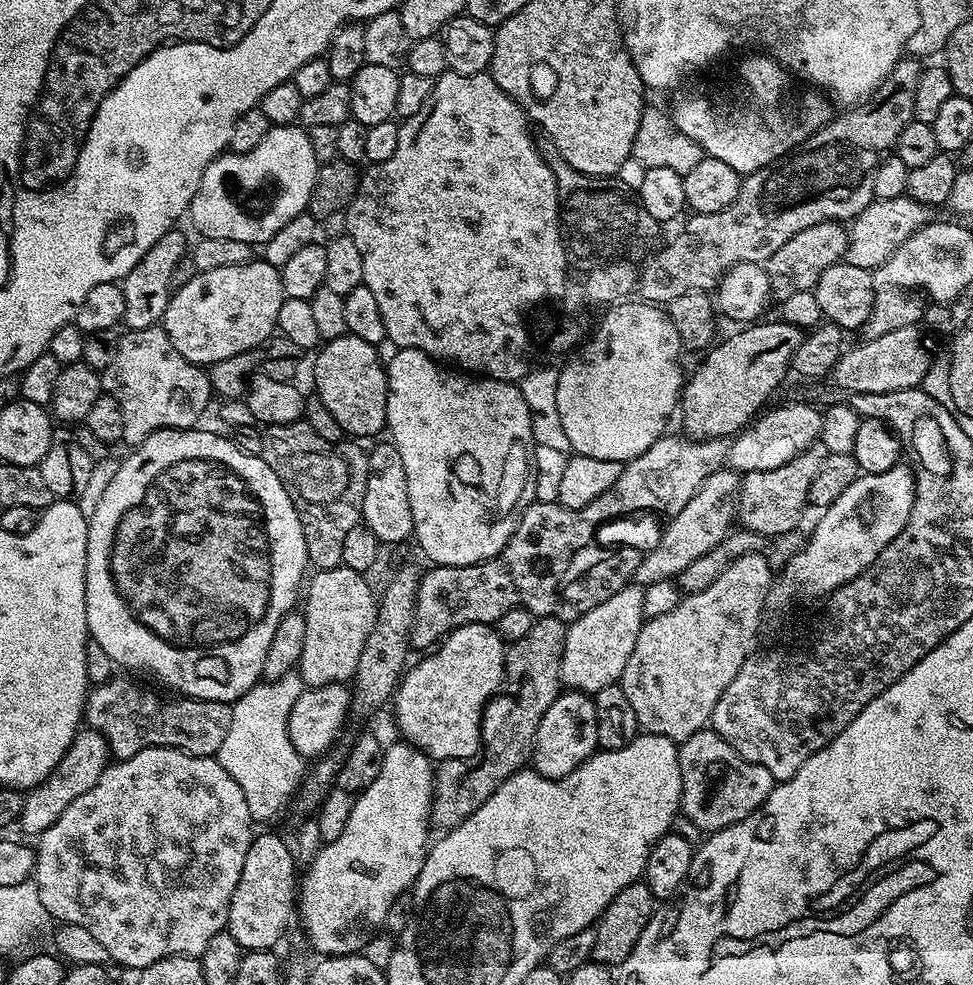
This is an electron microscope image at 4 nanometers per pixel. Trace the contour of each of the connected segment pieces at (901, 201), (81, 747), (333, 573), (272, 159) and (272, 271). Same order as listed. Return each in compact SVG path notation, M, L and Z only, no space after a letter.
M907 194L898 198L873 199L862 214L858 214L855 220L851 221L848 228L848 245L844 251L843 263L850 266L862 266L869 270L882 266L910 234L922 230L926 225L933 223L933 209L927 208L924 204L914 202Z
M81 727L76 737L70 742L66 754L62 754L62 762L58 762L58 766L54 766L51 774L24 796L18 828L29 832L32 838L39 837L41 832L54 826L54 822L58 822L58 814L62 814L62 810L66 810L66 806L70 806L74 798L86 794L86 790L90 790L94 782L98 782L98 778L109 763L110 753L106 738L102 738L102 734L98 734L90 727Z
M341 566L325 568L317 571L315 575L312 581L307 581L306 595L302 600L306 643L302 645L302 658L298 665L298 675L309 688L318 688L323 684L344 684L355 677L362 646L366 646L366 638L370 638L370 630L374 630L378 607L377 593L372 593L372 588L368 585L369 577L365 573Z
M269 127L266 138L254 150L221 154L208 163L191 202L190 217L201 237L234 238L234 242L263 246L286 222L309 207L317 171L314 146L310 146L303 127Z
M253 259L251 264L222 266L218 270L196 272L192 277L171 293L168 308L164 312L162 327L170 342L191 364L211 366L220 360L247 353L248 348L260 344L276 328L278 310L286 297L280 284L280 269L264 263L263 259Z

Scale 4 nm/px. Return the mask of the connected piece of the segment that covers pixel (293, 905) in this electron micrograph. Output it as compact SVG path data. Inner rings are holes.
M268 832L265 836L257 835L246 854L246 866L242 866L242 878L238 878L238 886L234 886L234 898L230 898L228 907L227 932L232 935L238 946L250 952L267 952L275 949L276 943L284 936L288 923L294 920L298 908L298 872L296 876L297 857L293 849L280 836Z

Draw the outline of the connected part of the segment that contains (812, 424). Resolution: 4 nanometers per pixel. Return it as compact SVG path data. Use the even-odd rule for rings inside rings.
M784 404L781 408L771 408L757 415L729 443L726 464L731 471L743 474L758 470L778 470L778 466L790 462L811 444L819 441L822 430L822 412L819 407L816 409L808 404Z

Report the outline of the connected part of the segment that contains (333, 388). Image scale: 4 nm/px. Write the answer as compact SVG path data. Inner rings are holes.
M345 334L337 340L327 341L319 352L320 357L317 355L314 360L314 388L320 391L319 403L349 433L374 427L376 419L385 415L388 399L388 378L385 365L382 360L380 364L380 356L376 353L379 351L373 345L362 342L362 338Z

